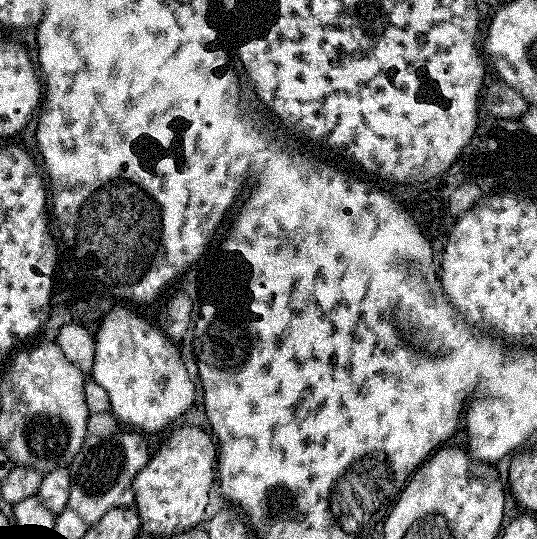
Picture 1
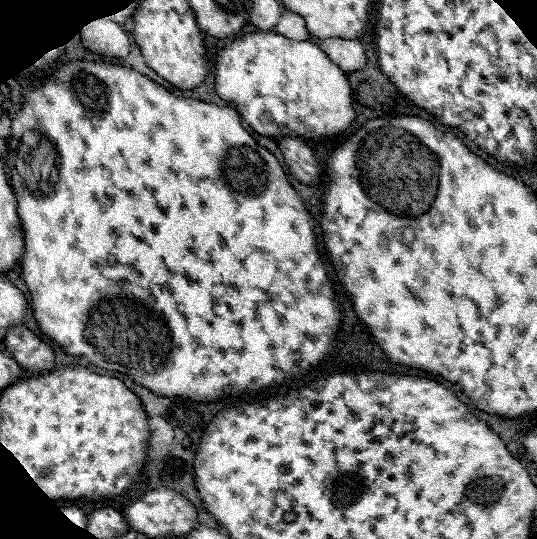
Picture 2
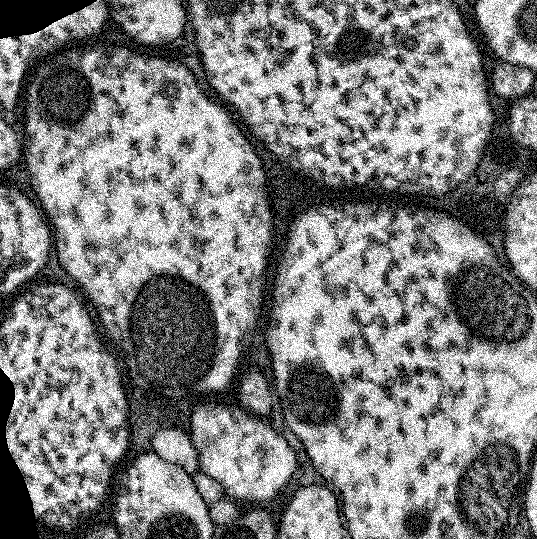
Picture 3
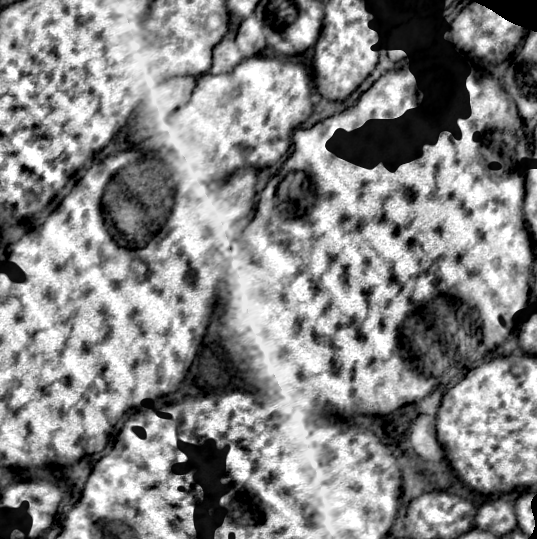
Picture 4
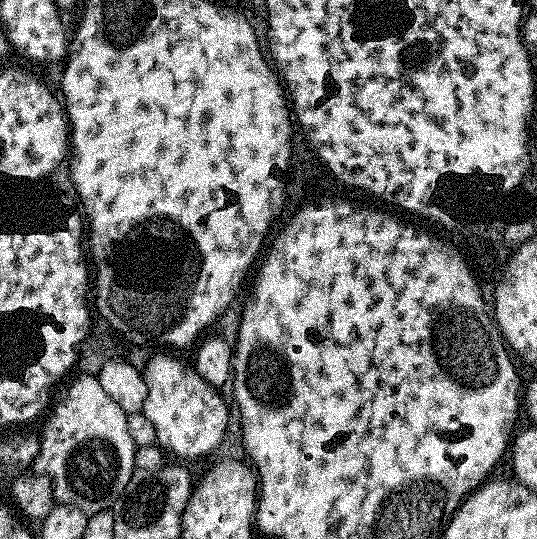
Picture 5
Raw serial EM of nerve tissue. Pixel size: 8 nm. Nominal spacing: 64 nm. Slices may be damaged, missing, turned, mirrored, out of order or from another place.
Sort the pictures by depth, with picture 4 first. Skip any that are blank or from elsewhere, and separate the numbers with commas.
4, 2, 1, 3, 5

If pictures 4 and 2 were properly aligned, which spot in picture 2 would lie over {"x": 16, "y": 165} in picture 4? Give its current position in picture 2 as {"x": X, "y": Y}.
{"x": 515, "y": 113}

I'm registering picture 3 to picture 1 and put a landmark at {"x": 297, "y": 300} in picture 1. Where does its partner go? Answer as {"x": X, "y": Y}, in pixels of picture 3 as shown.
{"x": 360, "y": 328}

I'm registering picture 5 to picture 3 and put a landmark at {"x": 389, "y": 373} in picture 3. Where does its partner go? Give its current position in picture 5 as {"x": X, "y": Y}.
{"x": 345, "y": 374}

